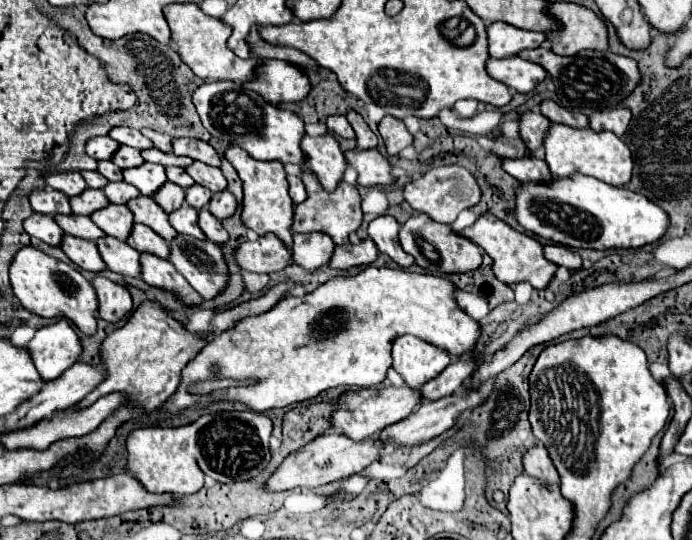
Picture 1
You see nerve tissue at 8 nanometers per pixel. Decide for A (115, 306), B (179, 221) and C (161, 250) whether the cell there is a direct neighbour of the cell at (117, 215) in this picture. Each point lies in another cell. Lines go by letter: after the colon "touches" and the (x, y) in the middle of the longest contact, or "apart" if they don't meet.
A: apart
B: apart
C: touches (129, 232)

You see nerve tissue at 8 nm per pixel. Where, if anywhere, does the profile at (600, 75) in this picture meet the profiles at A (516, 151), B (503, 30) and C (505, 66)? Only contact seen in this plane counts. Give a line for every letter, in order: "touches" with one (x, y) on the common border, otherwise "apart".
A: apart
B: touches (528, 48)
C: touches (534, 62)

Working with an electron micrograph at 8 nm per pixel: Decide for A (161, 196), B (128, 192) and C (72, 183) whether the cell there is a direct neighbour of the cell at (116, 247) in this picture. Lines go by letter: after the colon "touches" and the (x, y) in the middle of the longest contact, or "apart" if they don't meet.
A: apart
B: apart
C: apart

